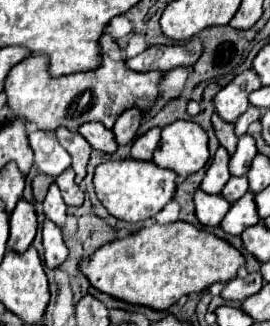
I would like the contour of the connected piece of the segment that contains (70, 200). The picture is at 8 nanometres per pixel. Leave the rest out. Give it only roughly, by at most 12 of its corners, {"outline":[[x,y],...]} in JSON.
{"outline":[[69,168],[55,182],[67,206],[81,206],[85,194]]}

